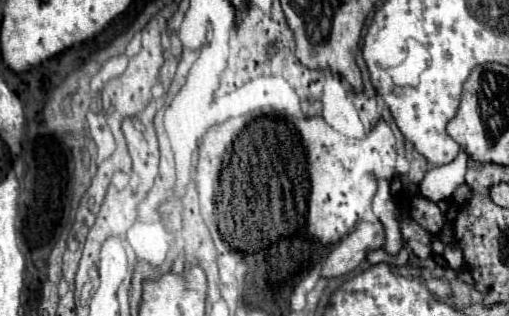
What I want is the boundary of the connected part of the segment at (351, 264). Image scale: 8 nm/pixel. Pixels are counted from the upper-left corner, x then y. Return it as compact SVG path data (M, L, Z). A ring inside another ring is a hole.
M360 221L358 227L330 251L322 263L320 277L332 279L354 271L366 257L368 251L384 245L384 229L378 221Z

